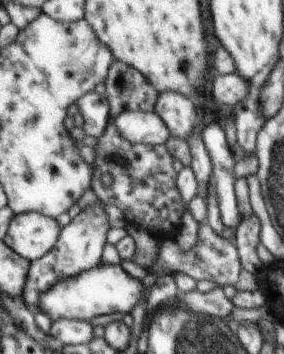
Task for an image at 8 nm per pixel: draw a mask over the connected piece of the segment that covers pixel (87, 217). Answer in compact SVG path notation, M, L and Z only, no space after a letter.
M101 203L89 205L77 217L71 219L69 225L59 231L55 247L40 259L31 261L27 279L25 279L25 291L21 295L23 303L35 312L37 301L41 299L45 291L55 287L59 281L67 281L69 277L77 277L81 273L88 272L89 269L96 268L101 262L103 248L107 243L107 233L110 229L107 213Z

